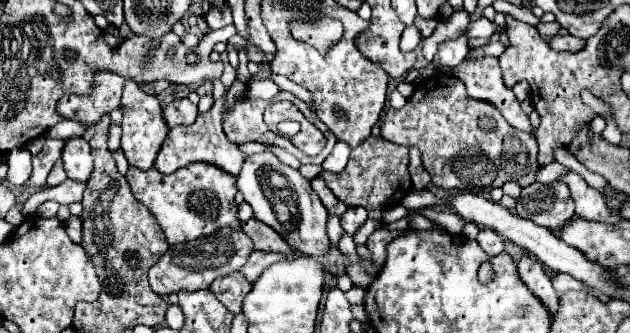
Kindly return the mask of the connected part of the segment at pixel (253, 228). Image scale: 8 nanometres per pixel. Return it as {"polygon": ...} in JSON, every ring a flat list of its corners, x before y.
{"polygon":[[248,219,242,223,242,231,254,241,254,249,282,253,288,261,296,259,296,251,266,223,262,223,258,219]]}

